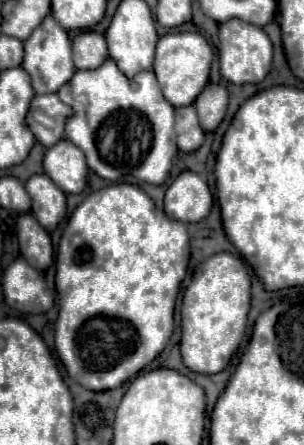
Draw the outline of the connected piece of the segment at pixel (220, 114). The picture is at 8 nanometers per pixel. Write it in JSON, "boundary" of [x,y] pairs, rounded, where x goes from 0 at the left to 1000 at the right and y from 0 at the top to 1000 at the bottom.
{"boundary":[[[684,189],[671,207],[638,229],[638,243],[658,261],[658,279],[678,297],[697,297],[717,288],[717,279],[737,270],[750,238],[750,202],[724,189]]]}

